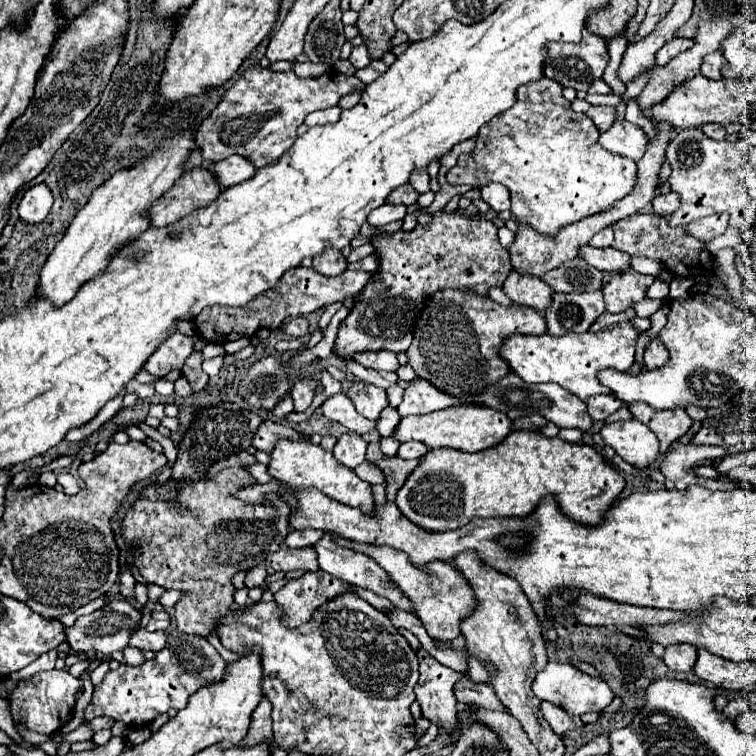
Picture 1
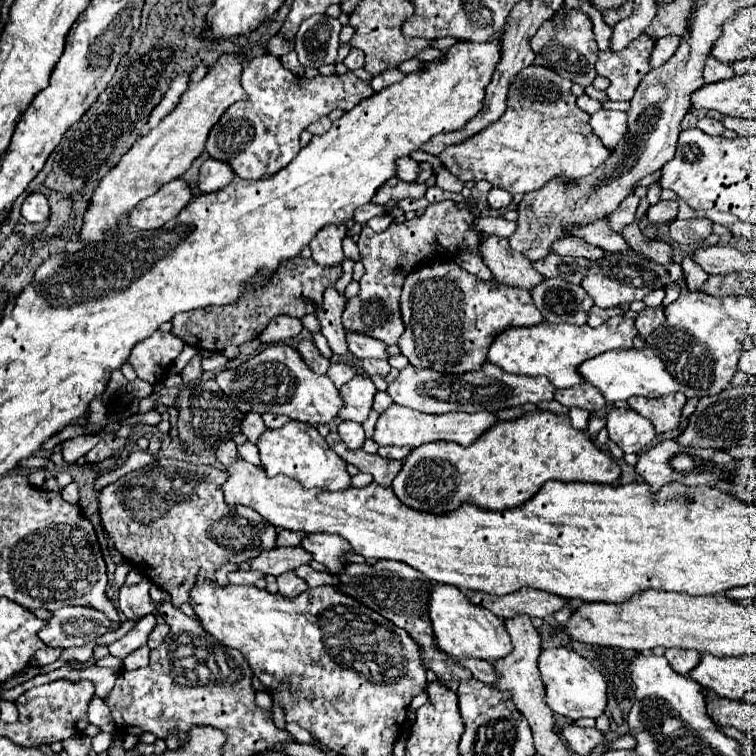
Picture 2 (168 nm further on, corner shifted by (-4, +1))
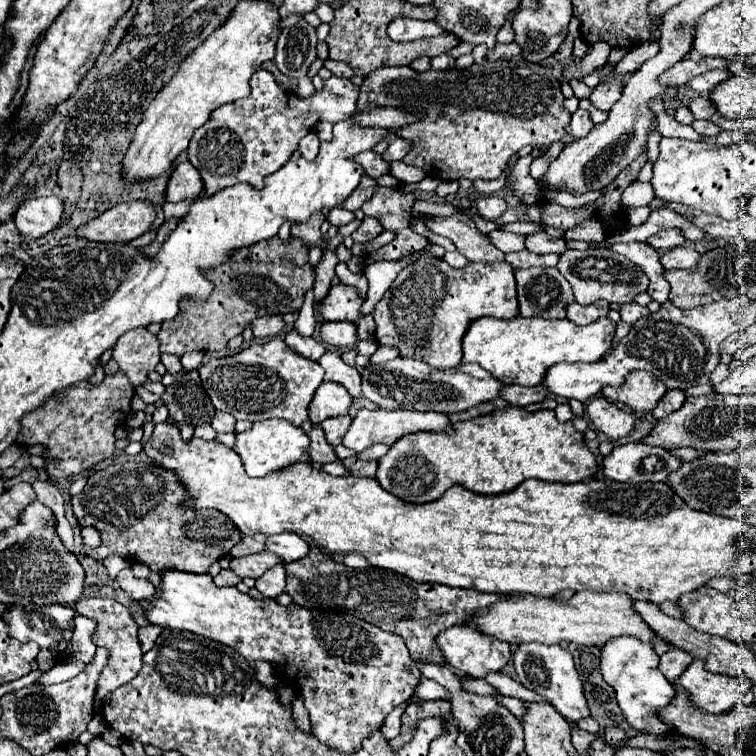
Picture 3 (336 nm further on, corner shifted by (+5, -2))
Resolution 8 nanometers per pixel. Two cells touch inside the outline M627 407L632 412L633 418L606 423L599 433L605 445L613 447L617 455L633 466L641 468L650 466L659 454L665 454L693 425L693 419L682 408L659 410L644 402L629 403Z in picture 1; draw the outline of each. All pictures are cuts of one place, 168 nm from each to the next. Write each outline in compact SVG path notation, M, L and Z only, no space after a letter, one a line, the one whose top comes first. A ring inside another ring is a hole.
M644 402L627 404L632 416L650 428L659 442L659 454L665 454L693 425L685 409L654 409Z
M631 418L626 421L606 423L599 430L599 433L605 445L613 447L617 455L633 466L647 468L659 456L659 442L656 435L654 435L650 428L642 424L641 421L638 421L638 419Z

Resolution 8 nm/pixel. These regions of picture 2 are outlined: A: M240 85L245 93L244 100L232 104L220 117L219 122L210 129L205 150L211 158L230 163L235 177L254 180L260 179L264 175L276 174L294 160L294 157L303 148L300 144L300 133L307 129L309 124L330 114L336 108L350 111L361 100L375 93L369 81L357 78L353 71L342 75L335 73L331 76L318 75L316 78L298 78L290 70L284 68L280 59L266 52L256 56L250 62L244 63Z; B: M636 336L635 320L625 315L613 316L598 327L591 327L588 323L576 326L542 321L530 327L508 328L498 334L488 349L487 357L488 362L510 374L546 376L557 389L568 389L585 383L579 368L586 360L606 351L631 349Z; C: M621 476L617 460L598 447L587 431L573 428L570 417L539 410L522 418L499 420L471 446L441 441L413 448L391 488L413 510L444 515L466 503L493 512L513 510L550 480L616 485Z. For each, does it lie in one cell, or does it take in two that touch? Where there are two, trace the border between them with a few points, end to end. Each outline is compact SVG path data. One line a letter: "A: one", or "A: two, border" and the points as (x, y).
A: one
B: one
C: one

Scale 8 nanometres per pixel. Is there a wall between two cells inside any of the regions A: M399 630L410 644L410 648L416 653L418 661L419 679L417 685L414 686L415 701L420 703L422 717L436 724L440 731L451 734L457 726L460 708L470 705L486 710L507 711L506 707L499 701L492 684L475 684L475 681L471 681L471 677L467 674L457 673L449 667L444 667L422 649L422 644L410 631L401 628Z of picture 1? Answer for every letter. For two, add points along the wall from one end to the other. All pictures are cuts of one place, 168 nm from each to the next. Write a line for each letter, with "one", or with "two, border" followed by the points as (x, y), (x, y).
A: two, border (462, 674), (452, 688), (456, 703), (460, 707)

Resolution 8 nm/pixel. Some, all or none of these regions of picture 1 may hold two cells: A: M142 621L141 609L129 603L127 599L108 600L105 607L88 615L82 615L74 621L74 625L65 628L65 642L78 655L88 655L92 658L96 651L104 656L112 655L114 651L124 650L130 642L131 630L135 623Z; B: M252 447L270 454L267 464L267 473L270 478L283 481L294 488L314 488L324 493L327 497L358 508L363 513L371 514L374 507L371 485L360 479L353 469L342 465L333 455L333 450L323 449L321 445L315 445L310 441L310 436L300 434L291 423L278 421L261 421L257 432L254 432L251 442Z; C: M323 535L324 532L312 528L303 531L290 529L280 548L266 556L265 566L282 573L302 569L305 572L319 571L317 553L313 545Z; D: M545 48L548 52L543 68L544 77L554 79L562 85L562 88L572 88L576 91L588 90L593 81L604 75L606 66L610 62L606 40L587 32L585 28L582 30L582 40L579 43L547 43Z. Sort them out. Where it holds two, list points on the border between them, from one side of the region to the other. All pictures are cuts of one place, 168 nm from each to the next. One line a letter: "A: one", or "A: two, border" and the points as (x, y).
A: one
B: two, border (300, 434), (295, 439), (279, 438), (273, 444), (270, 453)
C: two, border (283, 544), (291, 547), (312, 546)
D: one

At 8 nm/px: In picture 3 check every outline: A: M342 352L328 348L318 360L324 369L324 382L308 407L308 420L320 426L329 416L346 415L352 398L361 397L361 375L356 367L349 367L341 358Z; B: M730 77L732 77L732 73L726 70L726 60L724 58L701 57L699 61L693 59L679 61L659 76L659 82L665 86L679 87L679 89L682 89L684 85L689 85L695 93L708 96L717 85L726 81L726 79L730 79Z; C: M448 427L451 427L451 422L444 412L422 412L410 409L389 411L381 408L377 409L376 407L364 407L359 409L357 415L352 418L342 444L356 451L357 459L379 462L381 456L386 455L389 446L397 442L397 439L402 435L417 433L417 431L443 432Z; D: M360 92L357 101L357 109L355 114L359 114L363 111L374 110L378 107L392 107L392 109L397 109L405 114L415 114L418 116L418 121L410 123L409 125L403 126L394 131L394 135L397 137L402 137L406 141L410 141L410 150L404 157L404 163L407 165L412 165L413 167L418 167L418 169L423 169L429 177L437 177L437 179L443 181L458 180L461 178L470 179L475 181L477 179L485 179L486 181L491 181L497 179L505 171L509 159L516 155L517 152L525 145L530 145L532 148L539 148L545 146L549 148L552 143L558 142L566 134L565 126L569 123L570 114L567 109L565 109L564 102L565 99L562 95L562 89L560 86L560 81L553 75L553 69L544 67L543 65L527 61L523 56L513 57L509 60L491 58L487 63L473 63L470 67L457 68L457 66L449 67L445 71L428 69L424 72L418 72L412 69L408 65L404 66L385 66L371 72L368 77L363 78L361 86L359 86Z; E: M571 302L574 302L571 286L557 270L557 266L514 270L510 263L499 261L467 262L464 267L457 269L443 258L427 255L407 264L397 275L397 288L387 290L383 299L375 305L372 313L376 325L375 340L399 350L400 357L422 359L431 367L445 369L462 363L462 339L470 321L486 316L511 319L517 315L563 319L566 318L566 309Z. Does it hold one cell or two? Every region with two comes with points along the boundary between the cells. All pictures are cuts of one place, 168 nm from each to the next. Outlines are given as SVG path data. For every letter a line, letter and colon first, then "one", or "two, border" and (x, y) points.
A: two, border (324, 382), (335, 381), (340, 383), (351, 398)
B: two, border (725, 68), (717, 67), (706, 70), (693, 76), (687, 82), (688, 84)
C: two, border (388, 446), (381, 442), (376, 442), (356, 452)
D: one
E: two, border (514, 270), (516, 301), (520, 314)

